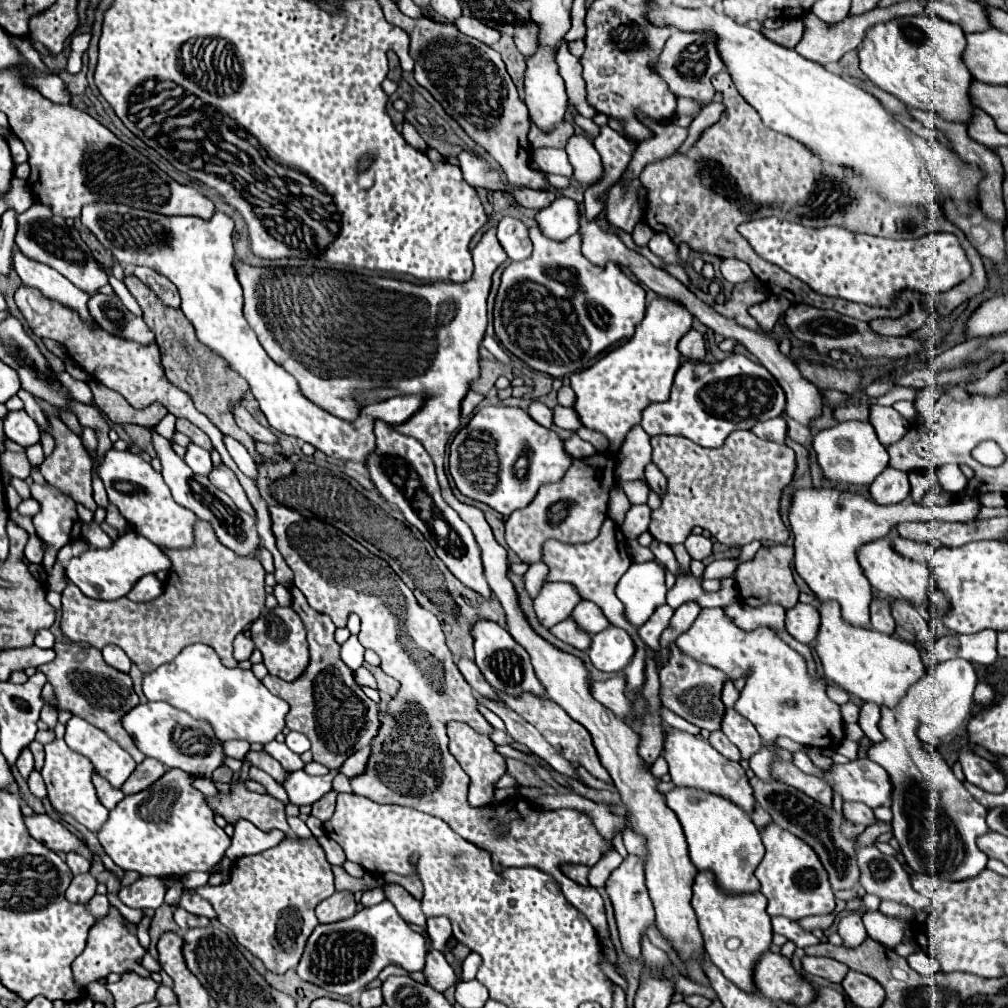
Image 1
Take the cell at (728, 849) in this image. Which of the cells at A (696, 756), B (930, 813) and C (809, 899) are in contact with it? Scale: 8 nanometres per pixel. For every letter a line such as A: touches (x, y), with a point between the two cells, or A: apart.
A: touches (718, 795)
B: apart
C: touches (759, 861)

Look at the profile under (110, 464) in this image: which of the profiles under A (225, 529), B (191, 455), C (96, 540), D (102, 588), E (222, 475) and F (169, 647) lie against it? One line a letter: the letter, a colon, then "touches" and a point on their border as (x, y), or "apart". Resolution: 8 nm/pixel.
A: touches (174, 498)
B: apart
C: apart
D: touches (145, 537)
E: apart
F: touches (191, 545)

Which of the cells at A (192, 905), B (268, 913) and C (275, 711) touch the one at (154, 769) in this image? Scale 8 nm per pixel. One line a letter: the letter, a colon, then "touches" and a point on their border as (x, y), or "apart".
A: apart
B: apart
C: apart

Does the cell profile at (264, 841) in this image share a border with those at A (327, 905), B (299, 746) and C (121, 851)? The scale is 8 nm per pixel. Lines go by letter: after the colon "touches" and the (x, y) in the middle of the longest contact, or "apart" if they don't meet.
A: apart
B: apart
C: touches (227, 847)

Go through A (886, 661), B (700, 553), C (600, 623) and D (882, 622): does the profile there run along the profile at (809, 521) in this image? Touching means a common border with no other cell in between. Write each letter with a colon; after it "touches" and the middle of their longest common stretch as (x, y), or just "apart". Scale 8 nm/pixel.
A: touches (842, 614)
B: apart
C: apart
D: touches (869, 610)

